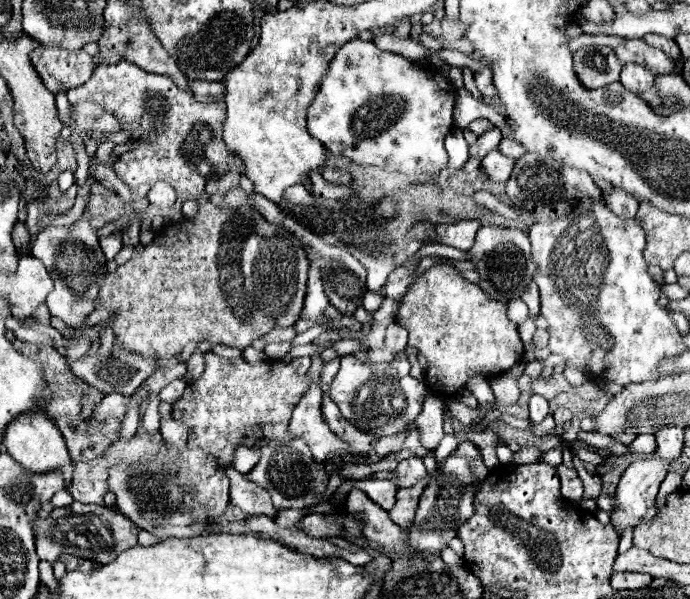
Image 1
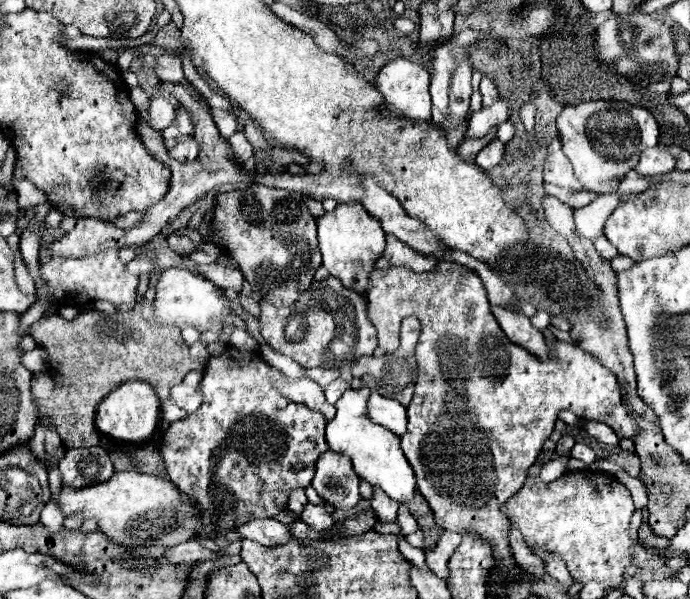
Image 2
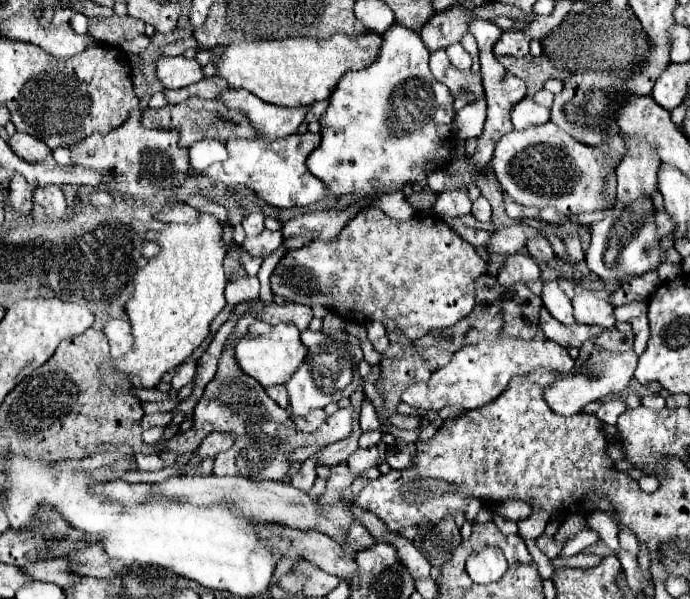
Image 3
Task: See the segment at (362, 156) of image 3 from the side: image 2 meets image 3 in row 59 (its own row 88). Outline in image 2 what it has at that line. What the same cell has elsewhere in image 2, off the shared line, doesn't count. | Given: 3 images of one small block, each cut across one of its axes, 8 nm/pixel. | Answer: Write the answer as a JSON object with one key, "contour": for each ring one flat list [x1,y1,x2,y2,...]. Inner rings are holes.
{"contour":[[396,58,388,62,378,78,376,88,386,100,386,108,400,112,418,122,430,122,430,74,416,62,406,58]]}

